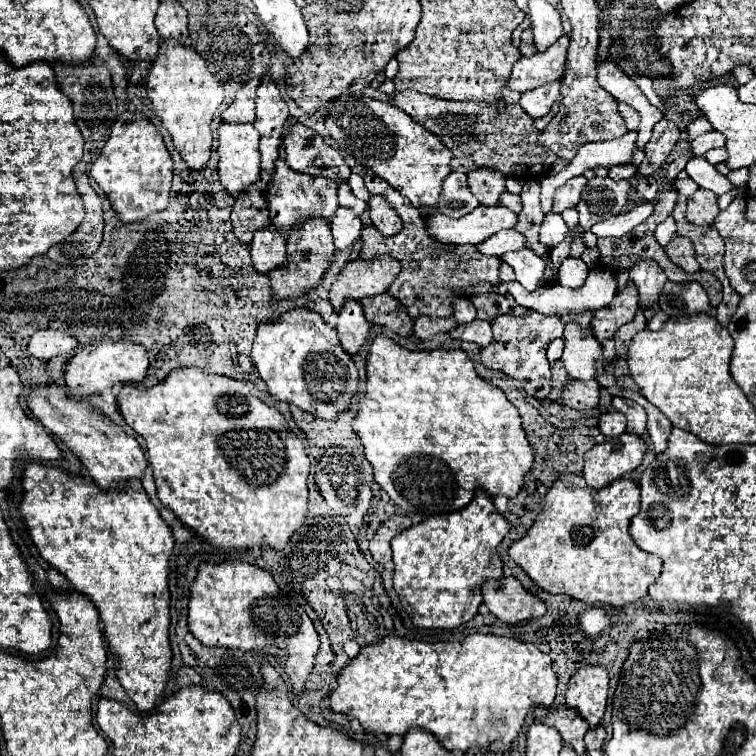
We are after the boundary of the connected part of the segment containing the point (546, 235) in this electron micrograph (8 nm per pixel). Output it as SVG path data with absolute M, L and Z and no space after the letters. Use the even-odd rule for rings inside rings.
M547 213L545 221L541 225L541 243L547 245L549 249L553 249L557 243L561 243L567 235L567 225L561 219L561 215L557 213Z

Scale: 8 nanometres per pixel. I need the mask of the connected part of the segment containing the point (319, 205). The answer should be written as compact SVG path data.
M277 159L277 169L273 171L273 179L269 181L269 191L265 195L267 199L267 207L269 207L269 215L271 215L271 223L277 227L277 231L287 237L293 227L297 227L303 217L307 215L323 215L325 219L331 219L335 209L339 207L337 203L337 183L333 183L331 179L321 179L321 177L311 177L299 171L293 171L287 161Z

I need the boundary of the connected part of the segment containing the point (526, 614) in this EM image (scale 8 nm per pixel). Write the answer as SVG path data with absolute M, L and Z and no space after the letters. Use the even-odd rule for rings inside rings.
M515 577L487 581L483 587L483 603L503 623L519 623L545 615L545 603L523 589Z

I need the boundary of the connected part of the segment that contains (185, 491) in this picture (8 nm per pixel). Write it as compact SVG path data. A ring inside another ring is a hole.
M177 369L171 371L159 385L151 387L151 389L135 389L135 385L123 385L123 389L117 395L117 407L121 411L121 415L125 417L127 425L131 425L135 429L135 433L139 433L145 443L147 443L147 455L151 459L155 459L155 463L149 463L153 467L153 479L157 485L157 497L159 501L171 509L177 519L181 519L183 523L187 523L187 527L191 531L195 531L197 535L201 535L205 541L209 541L215 547L223 547L223 549L245 549L245 547L285 547L289 537L303 525L305 521L305 513L307 513L307 475L309 475L309 459L305 455L305 447L301 443L299 437L295 437L289 429L287 429L287 421L285 417L275 409L265 405L261 399L253 397L247 383L225 377L225 375L213 375L209 371L201 371L201 369Z

